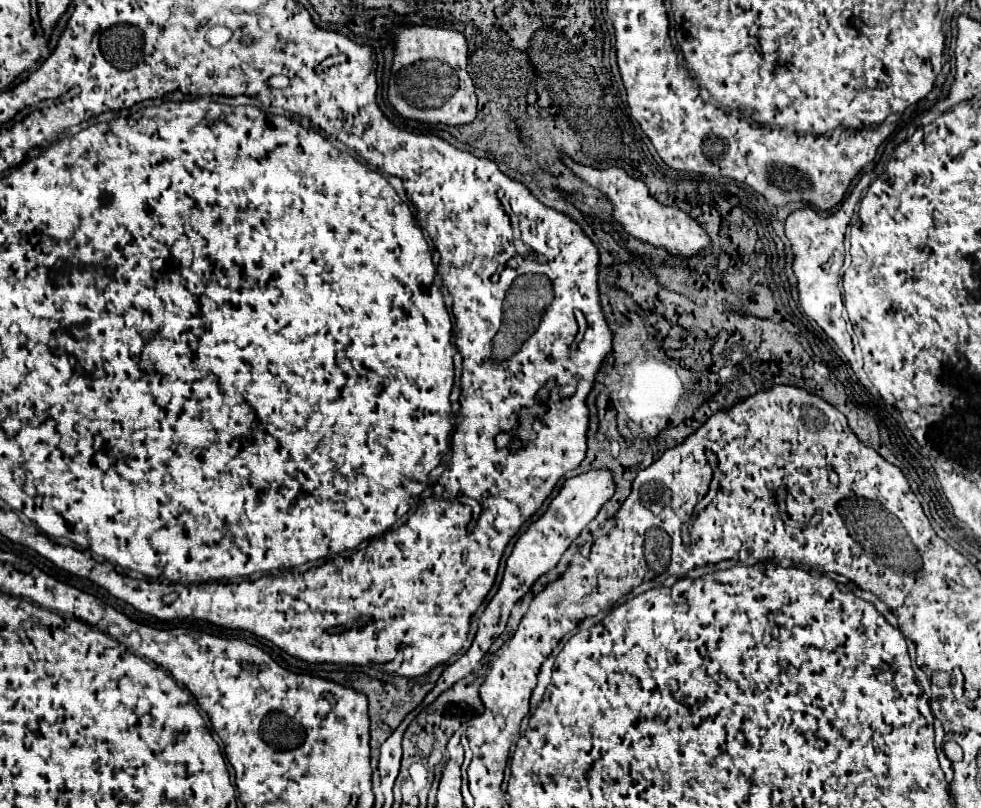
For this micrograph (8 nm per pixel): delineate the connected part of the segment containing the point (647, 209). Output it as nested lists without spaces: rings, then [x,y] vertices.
[[[562,155],[564,163],[580,177],[584,179],[588,185],[592,185],[594,189],[602,191],[614,205],[614,219],[620,221],[624,225],[624,229],[642,241],[648,241],[652,245],[662,245],[668,249],[668,253],[674,255],[684,255],[690,257],[698,251],[702,251],[704,247],[710,245],[708,235],[700,229],[700,225],[696,225],[696,221],[692,221],[692,217],[688,217],[684,211],[680,211],[678,207],[668,207],[668,205],[660,205],[646,189],[646,185],[638,179],[632,179],[626,175],[626,171],[618,169],[618,167],[608,167],[608,169],[592,169],[592,167],[584,167],[574,163],[570,157]]]

